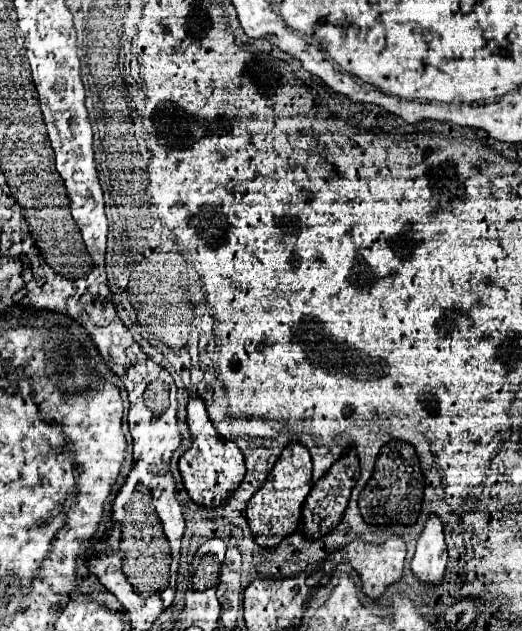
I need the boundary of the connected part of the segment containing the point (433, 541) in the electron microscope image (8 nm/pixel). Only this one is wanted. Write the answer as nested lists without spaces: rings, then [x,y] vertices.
[[[436,516],[428,518],[428,524],[418,540],[416,554],[412,560],[412,572],[422,584],[440,584],[448,562],[448,550],[444,544],[442,524]]]

